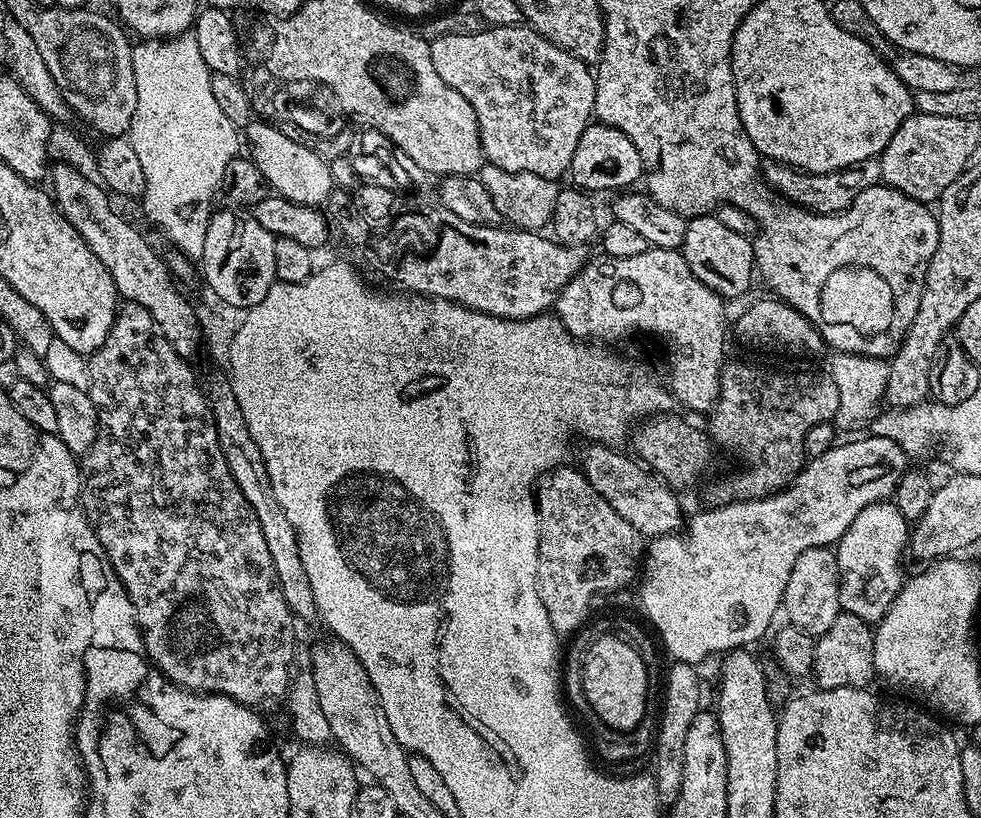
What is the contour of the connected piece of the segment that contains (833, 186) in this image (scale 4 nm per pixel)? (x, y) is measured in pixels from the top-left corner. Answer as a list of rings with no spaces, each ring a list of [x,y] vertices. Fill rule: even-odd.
[[[765,159],[762,164],[764,183],[775,192],[791,200],[793,204],[808,209],[809,212],[834,214],[846,210],[856,202],[858,194],[877,187],[881,183],[879,159],[863,160],[854,166],[846,166],[833,172],[802,172],[789,164],[781,164],[778,160]]]

